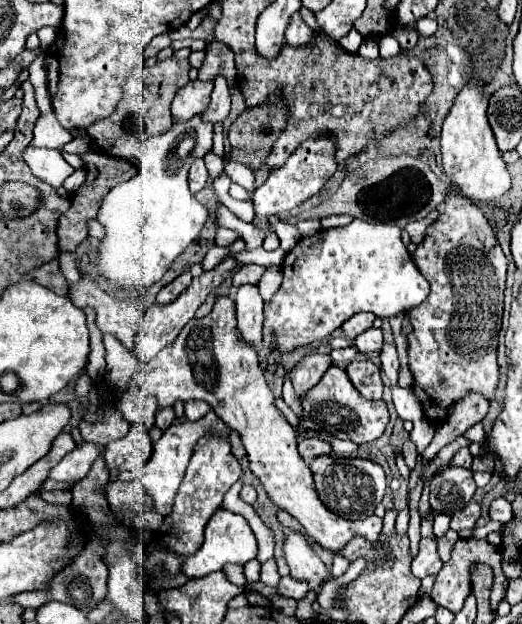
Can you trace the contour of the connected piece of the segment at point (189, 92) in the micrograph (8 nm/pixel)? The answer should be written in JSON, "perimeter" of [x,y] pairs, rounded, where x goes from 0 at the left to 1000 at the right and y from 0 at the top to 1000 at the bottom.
{"perimeter":[[[381,127],[362,130],[354,139],[347,139],[328,168],[331,194],[354,194],[381,184],[397,171],[404,146],[408,146],[408,133]]]}

